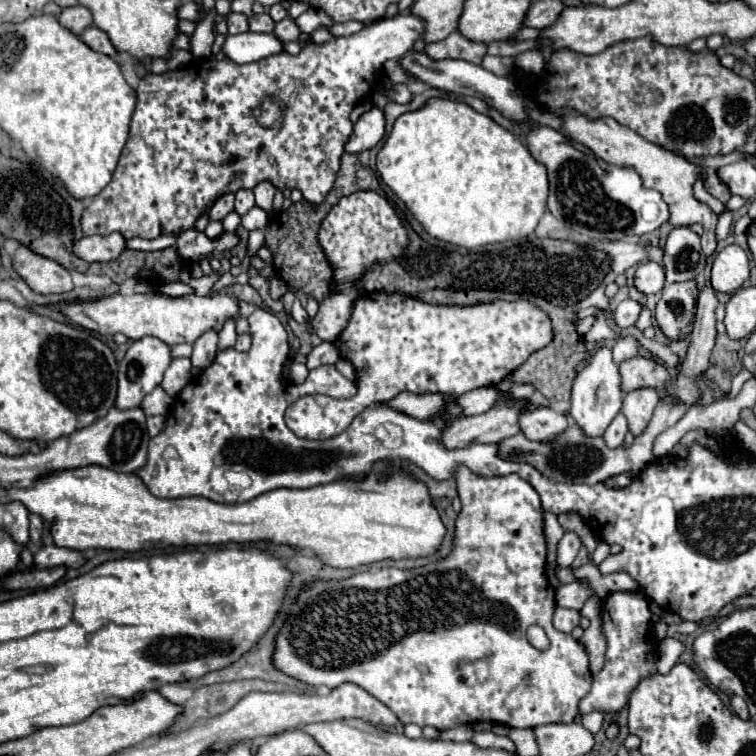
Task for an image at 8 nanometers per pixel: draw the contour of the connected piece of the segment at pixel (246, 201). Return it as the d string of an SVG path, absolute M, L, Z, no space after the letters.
M240 188L240 190L236 192L236 206L234 206L234 210L242 216L242 214L248 212L252 206L254 206L254 192L252 192L252 190L246 190L246 188Z

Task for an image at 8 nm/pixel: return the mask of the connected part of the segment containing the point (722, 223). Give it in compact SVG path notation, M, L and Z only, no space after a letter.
M726 211L719 216L718 224L716 227L717 240L724 240L730 233L733 221L733 211Z

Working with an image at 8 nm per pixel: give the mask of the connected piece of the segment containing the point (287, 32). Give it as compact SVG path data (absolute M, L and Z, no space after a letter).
M286 16L284 20L280 20L278 24L276 24L276 28L274 28L274 34L282 40L282 42L290 42L290 40L298 40L301 31L298 27L298 24L290 18L290 16Z

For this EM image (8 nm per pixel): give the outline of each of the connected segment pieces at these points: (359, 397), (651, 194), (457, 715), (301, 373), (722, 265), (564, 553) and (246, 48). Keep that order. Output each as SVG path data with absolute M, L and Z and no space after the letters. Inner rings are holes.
M366 292L356 300L352 322L348 322L344 334L340 334L340 338L336 340L340 356L346 358L356 370L356 396L346 400L336 400L320 394L304 396L286 410L286 424L300 438L326 440L344 432L350 426L352 418L358 416L364 408L378 402L388 402L402 390L410 390L416 394L444 392L448 396L456 396L480 386L496 386L508 374L520 368L530 354L548 346L552 338L554 330L550 316L526 298L518 298L512 302L492 300L470 306L434 306L406 294Z
M546 126L534 128L528 134L528 150L534 156L534 160L544 164L548 170L548 180L550 180L548 208L550 208L550 212L558 220L562 220L570 230L590 236L594 240L618 240L622 236L648 234L652 230L660 228L668 220L668 206L662 200L662 196L656 190L644 190L640 176L632 168L620 168L620 166L608 164L608 162L596 158L592 154L592 150L588 150L586 146L582 146Z
M458 466L456 470L456 484L458 484L458 498L462 502L462 510L456 518L456 534L454 534L454 550L448 558L430 562L422 568L412 570L398 570L398 568L382 568L378 572L360 572L350 578L342 580L314 580L310 584L304 584L298 592L296 600L292 602L288 616L284 620L282 630L276 636L274 642L274 654L272 654L272 666L300 682L306 682L310 686L328 686L336 688L344 682L354 682L366 692L370 692L374 698L384 702L402 724L414 722L418 726L434 726L438 730L442 728L454 728L458 724L472 724L478 720L490 720L498 724L506 724L510 728L534 728L540 724L572 724L578 714L578 702L588 694L592 686L592 674L588 664L588 652L582 642L574 640L572 634L556 632L552 626L552 614L554 614L554 588L548 584L544 576L544 564L546 564L546 540L544 540L544 526L542 526L542 504L540 496L534 490L530 482L520 478L518 474L508 476L480 476L474 474L466 466ZM538 624L544 628L550 646L548 650L536 650L528 638L526 630L528 626Z
M292 362L292 366L290 366L290 380L294 384L302 384L306 380L306 376L308 376L308 368L304 364Z
M732 244L720 250L712 264L712 286L716 292L736 292L750 276L748 254Z
M566 530L558 542L558 564L568 568L572 564L572 560L576 558L578 548L580 548L580 536L576 532Z
M236 34L226 38L226 44L222 48L230 60L236 64L248 64L262 60L272 54L280 54L284 50L284 44L274 34Z

